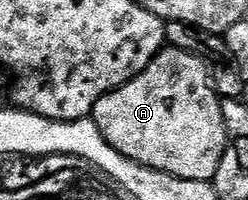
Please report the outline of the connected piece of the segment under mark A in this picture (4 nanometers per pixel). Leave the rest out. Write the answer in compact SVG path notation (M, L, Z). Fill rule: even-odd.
M167 46L135 79L100 97L93 109L92 121L100 129L104 141L108 141L116 153L136 161L141 167L188 181L210 183L216 169L220 169L228 142L222 105L223 100L215 88L211 68L192 53Z

